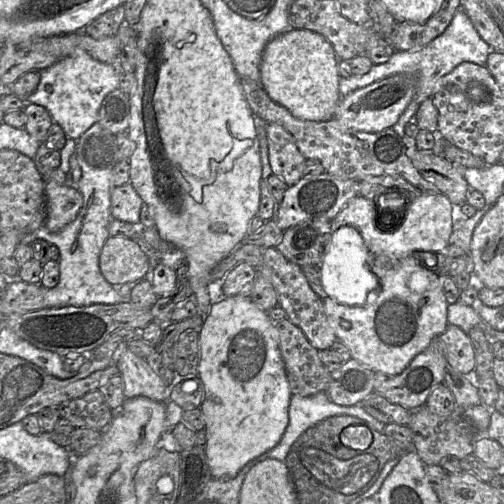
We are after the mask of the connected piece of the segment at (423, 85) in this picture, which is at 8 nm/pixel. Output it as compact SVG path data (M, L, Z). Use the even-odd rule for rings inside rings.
M460 8L453 16L451 23L446 30L428 43L425 47L415 51L395 51L390 59L383 64L373 64L369 72L364 75L352 75L348 78L341 77L339 80L339 91L341 96L368 86L374 82L385 79L400 73L411 74L417 79L417 89L415 95L404 113L398 121L392 126L393 130L403 138L405 126L410 122L411 117L415 115L420 104L429 97L433 97L434 89L439 80L450 73L454 68L463 62L471 62L479 66L486 66L488 55L492 48L480 37L471 20Z

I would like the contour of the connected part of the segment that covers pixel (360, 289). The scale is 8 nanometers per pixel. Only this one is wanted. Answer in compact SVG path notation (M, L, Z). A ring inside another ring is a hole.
M344 225L333 231L321 262L321 283L326 294L348 306L361 306L369 292L379 288L379 279L370 269L370 252L360 232Z

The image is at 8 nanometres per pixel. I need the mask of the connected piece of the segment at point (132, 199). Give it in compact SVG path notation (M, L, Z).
M130 182L123 186L113 187L112 218L128 223L140 223L140 211L143 204L143 200Z

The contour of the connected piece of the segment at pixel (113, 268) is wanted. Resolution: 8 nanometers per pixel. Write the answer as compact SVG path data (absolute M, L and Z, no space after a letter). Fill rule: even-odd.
M123 236L109 237L100 253L100 271L112 285L150 279L150 261L139 243Z

